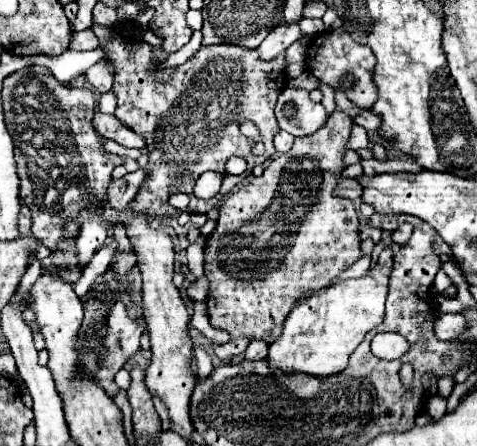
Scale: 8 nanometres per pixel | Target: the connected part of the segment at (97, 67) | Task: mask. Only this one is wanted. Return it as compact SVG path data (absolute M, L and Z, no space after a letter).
M101 59L99 63L95 63L91 69L85 71L85 79L99 91L105 93L111 89L113 85L113 65L107 59Z

